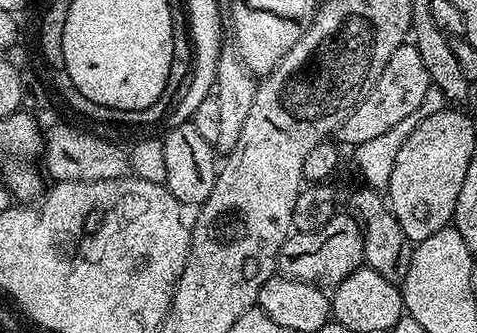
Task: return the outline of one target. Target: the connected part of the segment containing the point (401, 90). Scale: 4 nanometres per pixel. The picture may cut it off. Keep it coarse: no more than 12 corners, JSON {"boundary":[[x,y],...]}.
{"boundary":[[414,43],[397,46],[377,86],[341,122],[338,143],[381,138],[432,86]]}

